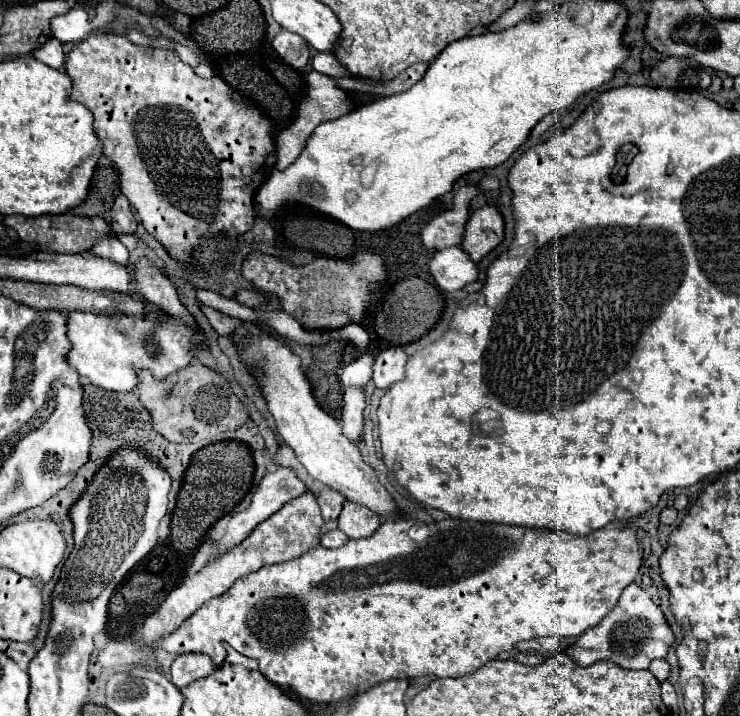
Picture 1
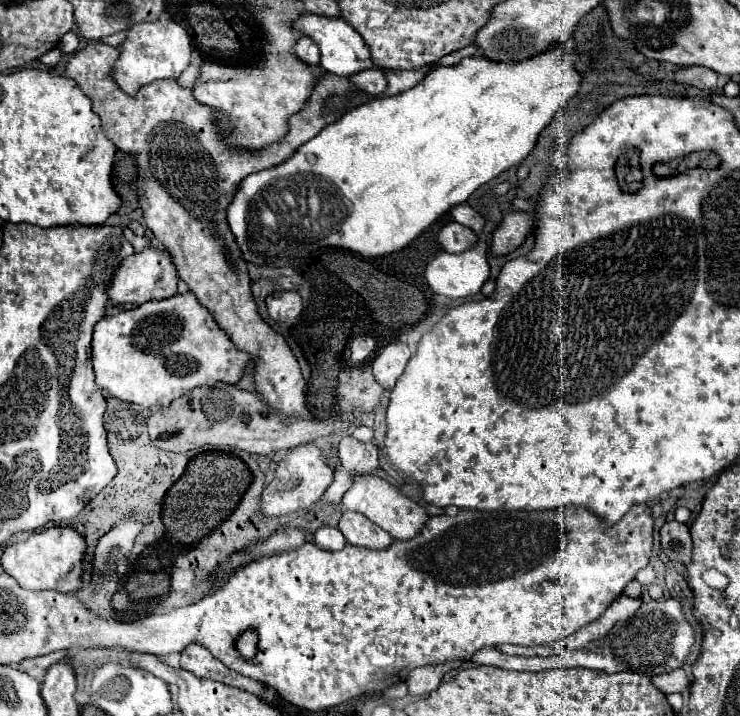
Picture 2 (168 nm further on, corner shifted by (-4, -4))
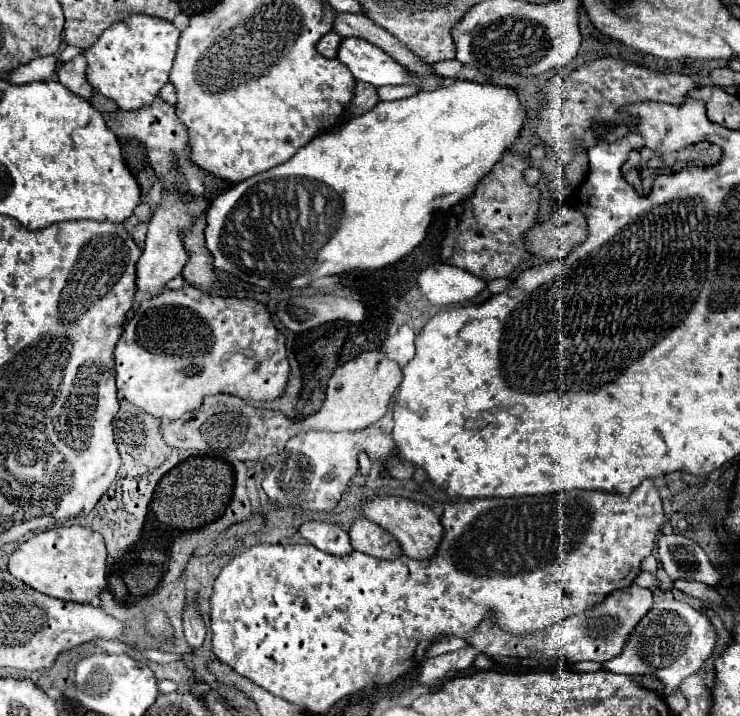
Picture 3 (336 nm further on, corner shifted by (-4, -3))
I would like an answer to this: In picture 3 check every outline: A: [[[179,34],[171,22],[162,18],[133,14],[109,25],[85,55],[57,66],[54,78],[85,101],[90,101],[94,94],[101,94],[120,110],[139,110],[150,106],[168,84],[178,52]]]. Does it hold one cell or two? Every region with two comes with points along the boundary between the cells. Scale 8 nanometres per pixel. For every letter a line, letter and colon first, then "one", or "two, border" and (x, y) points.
A: two, border (84, 55), (86, 61), (84, 75), (88, 83), (98, 93)

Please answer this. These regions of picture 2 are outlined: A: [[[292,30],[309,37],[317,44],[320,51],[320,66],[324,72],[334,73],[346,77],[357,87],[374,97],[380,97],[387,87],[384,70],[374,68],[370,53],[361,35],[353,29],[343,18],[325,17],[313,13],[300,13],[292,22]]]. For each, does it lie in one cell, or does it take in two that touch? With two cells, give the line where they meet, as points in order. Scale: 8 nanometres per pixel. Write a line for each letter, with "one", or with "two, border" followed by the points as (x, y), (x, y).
A: two, border (373, 68), (357, 70), (346, 78)

